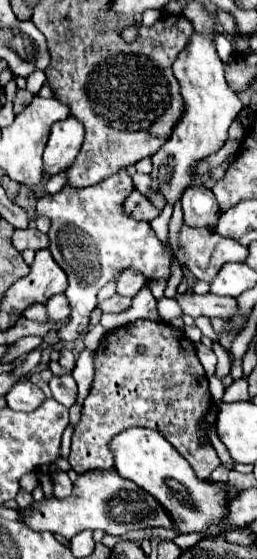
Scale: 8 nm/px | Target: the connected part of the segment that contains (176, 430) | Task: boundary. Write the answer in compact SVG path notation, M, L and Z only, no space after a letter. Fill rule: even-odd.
M135 320L131 324L109 330L109 334L101 338L99 348L95 350L95 378L93 378L91 392L85 398L81 420L73 430L69 464L77 474L83 474L87 470L97 470L97 468L111 470L113 460L111 460L109 444L113 436L117 436L127 428L141 426L163 434L163 438L167 438L173 444L173 448L191 464L195 474L201 480L209 480L209 474L221 464L213 446L203 444L197 438L201 418L209 406L211 406L211 392L209 392L205 370L195 354L195 344L181 330L173 328L167 322L153 322L153 320ZM137 346L145 346L145 350L139 354Z

